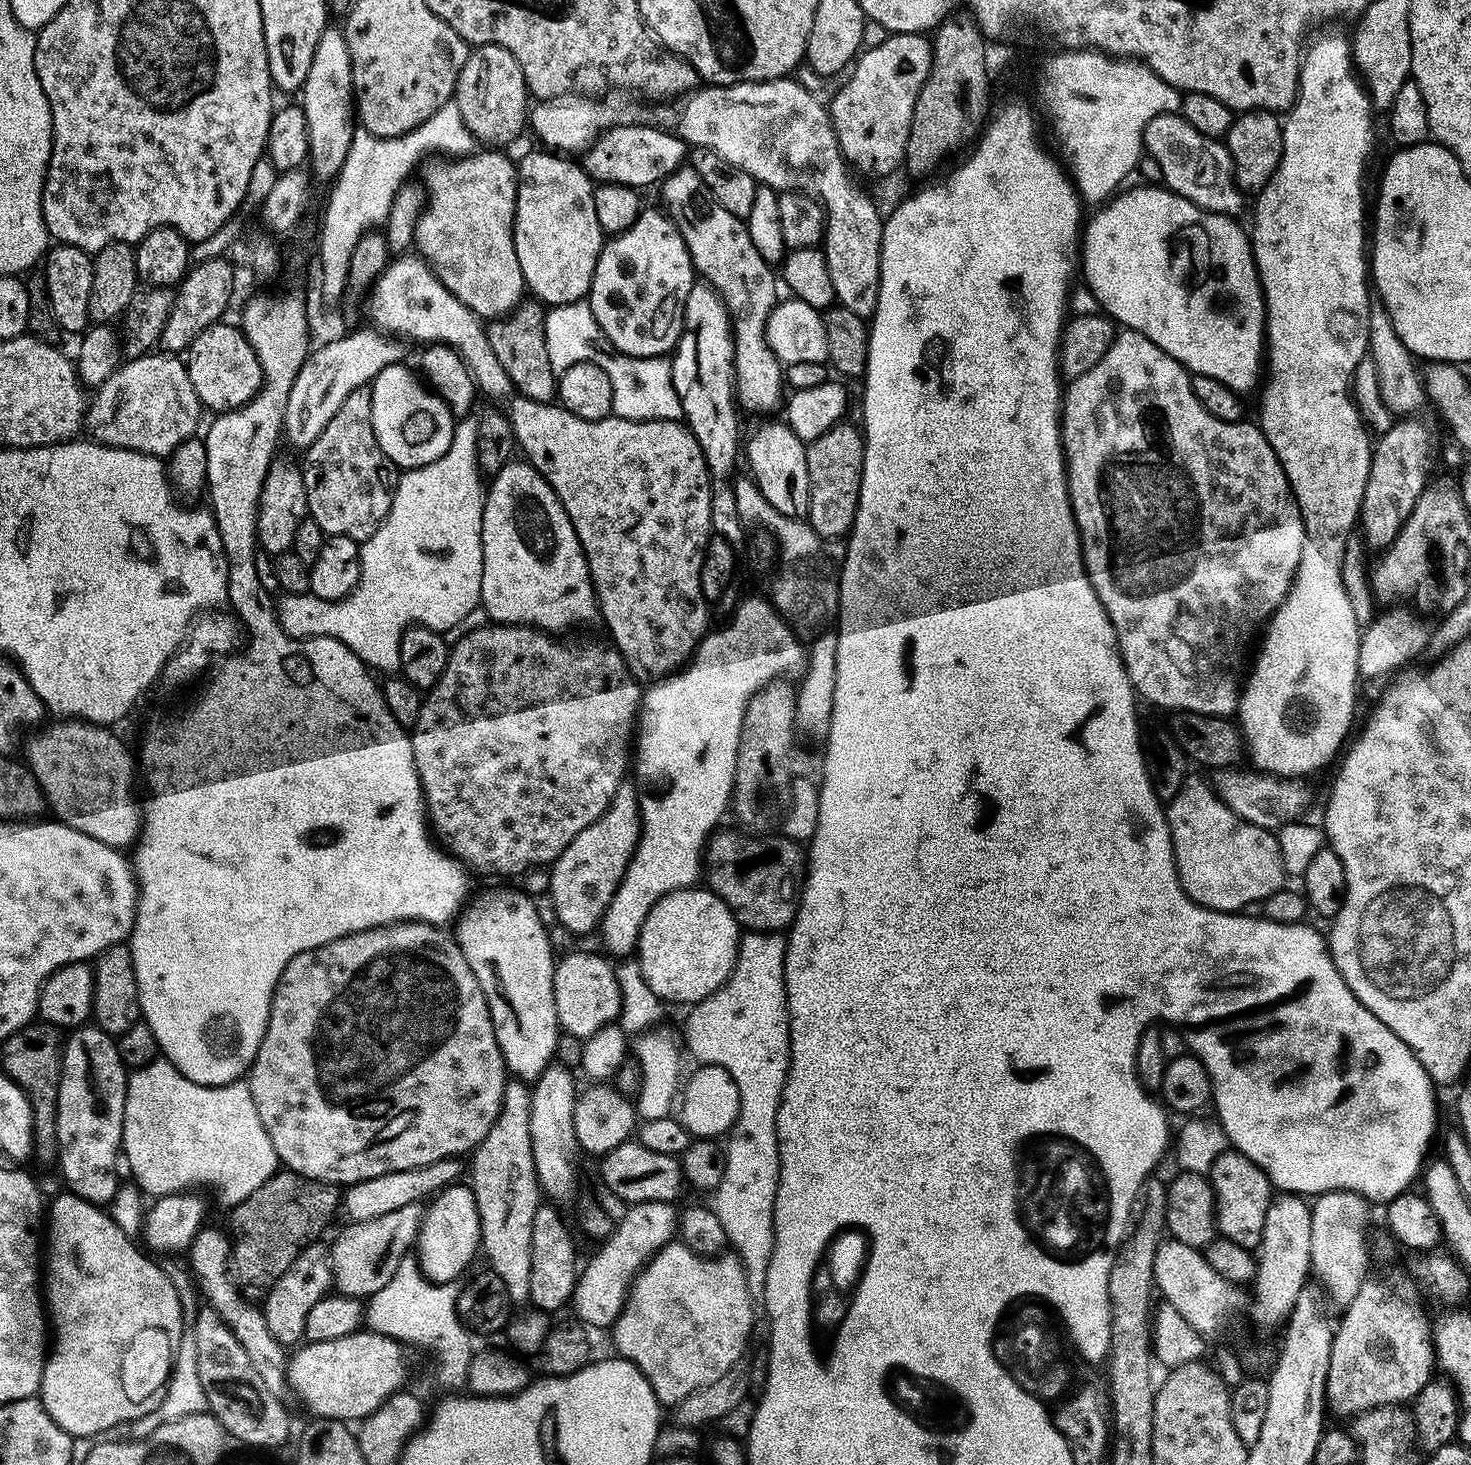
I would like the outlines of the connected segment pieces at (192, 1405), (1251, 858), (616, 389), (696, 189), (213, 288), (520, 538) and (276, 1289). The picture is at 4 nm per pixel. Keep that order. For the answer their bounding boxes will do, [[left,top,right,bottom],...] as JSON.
[[130,1254,207,1437],[1166,774,1285,913],[544,302,684,421],[658,166,786,416],[159,257,234,354],[480,462,598,634],[262,1242,332,1346]]

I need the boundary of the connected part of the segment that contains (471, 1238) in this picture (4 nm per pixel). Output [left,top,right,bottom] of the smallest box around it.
[414,1186,482,1284]

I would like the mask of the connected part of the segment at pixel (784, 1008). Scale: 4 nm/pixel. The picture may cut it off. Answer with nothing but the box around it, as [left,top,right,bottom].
[682,931,788,1306]

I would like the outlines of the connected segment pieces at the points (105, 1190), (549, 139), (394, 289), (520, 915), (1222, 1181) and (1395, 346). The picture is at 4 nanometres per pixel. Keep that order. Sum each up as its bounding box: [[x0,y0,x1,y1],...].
[[56,1022,129,1206],[530,96,637,154],[366,254,510,400],[454,888,562,1082],[1207,1150,1274,1250],[1368,298,1426,418]]

